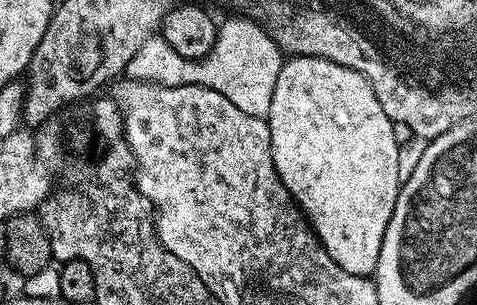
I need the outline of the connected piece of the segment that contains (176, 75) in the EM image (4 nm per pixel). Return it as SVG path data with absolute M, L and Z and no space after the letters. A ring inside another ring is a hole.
M233 16L225 21L222 19L217 29L215 46L201 60L183 58L171 50L171 46L167 46L160 34L154 34L150 40L143 42L143 46L139 46L139 50L135 50L135 56L131 58L127 69L128 79L163 86L207 86L219 90L219 94L235 102L239 110L268 117L271 94L275 94L275 82L279 82L283 53L256 20L245 16Z

